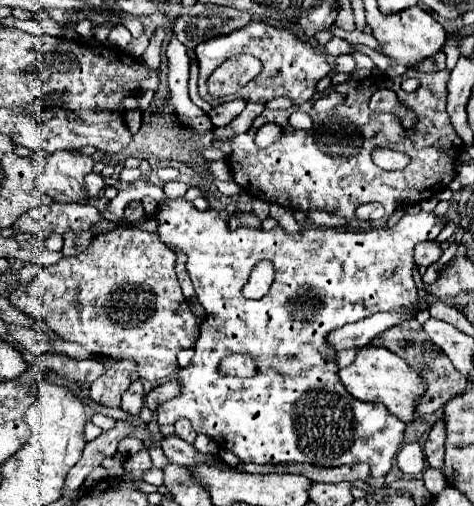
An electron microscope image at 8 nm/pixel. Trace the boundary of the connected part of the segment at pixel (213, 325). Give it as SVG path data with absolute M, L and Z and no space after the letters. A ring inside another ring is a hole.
M183 197L169 201L167 205L163 205L157 213L159 219L159 231L157 235L163 239L165 245L169 245L171 249L181 249L187 253L187 271L191 275L195 293L199 303L205 307L205 325L201 323L199 329L199 337L195 341L195 355L191 359L191 367L183 367L177 373L177 381L181 385L181 391L165 401L159 409L157 409L157 423L159 425L167 425L167 423L177 423L179 419L189 419L193 429L197 433L203 433L207 437L211 437L221 449L229 449L233 451L243 463L311 463L311 465L319 465L319 467L339 467L339 465L347 465L347 463L359 463L365 461L371 465L371 473L369 479L365 481L369 487L373 489L381 489L385 485L385 477L393 467L393 459L403 443L403 433L405 433L405 425L399 423L399 419L395 419L387 409L373 409L371 403L363 403L357 401L351 393L347 393L347 389L343 387L343 383L339 381L339 367L337 367L337 359L335 359L335 349L327 343L327 333L331 333L337 327L343 327L345 323L355 323L361 321L365 317L371 317L373 313L379 311L395 311L403 305L409 305L415 301L417 297L417 287L411 275L413 269L413 249L417 243L421 241L433 241L441 229L445 227L445 219L443 217L435 217L433 213L421 211L417 215L409 215L405 213L403 219L395 225L395 227L383 227L383 229L371 229L371 231L337 231L331 227L315 227L315 229L301 229L299 233L287 233L283 227L275 227L271 231L265 229L249 229L249 227L237 227L237 229L229 229L229 213L227 211L217 211L217 209L209 209L209 211L197 211L191 203L187 203ZM263 259L269 259L275 267L275 281L271 285L271 291L263 297L263 299L245 299L241 289L249 279L249 271ZM231 339L239 339L235 341L235 351L233 347L227 347L227 353L239 353L241 351L241 343L247 347L247 355L251 355L255 359L255 363L259 365L259 375L249 378L240 378L232 376L219 375L219 361L223 359L223 343L231 343Z

